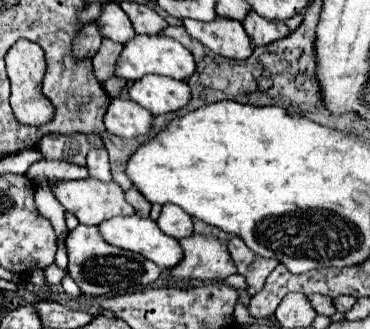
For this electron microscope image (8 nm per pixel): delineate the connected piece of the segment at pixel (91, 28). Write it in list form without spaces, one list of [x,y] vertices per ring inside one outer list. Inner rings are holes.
[[[92,20],[82,28],[82,32],[78,34],[78,40],[74,40],[74,54],[76,56],[94,56],[96,50],[100,48],[100,42],[102,42],[100,26],[96,20]]]

